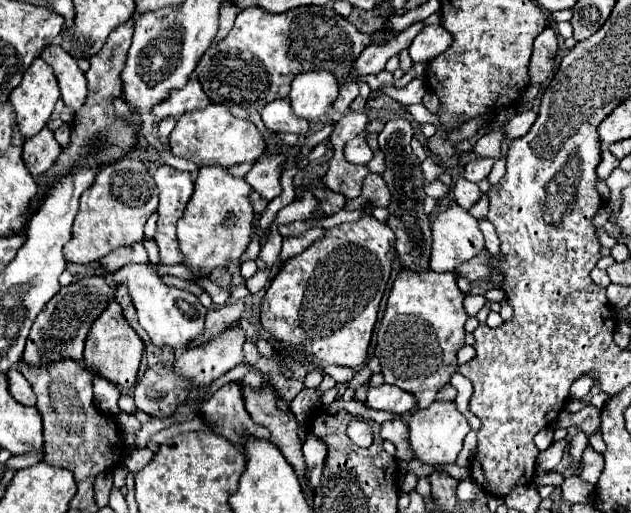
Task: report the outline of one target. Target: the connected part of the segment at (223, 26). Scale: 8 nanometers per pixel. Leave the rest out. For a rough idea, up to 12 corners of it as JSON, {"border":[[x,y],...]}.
{"border":[[233,4],[219,10],[219,32],[213,44],[227,36],[237,14]]}

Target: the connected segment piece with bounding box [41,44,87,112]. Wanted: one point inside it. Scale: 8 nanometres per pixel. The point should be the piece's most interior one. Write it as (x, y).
(72, 82)

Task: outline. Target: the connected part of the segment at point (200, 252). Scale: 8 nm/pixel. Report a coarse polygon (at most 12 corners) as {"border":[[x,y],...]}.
{"border":[[199,170],[177,222],[193,278],[241,260],[251,186]]}

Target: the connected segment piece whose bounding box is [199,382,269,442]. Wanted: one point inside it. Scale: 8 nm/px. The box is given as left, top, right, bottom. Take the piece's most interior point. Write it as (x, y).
(225, 410)

